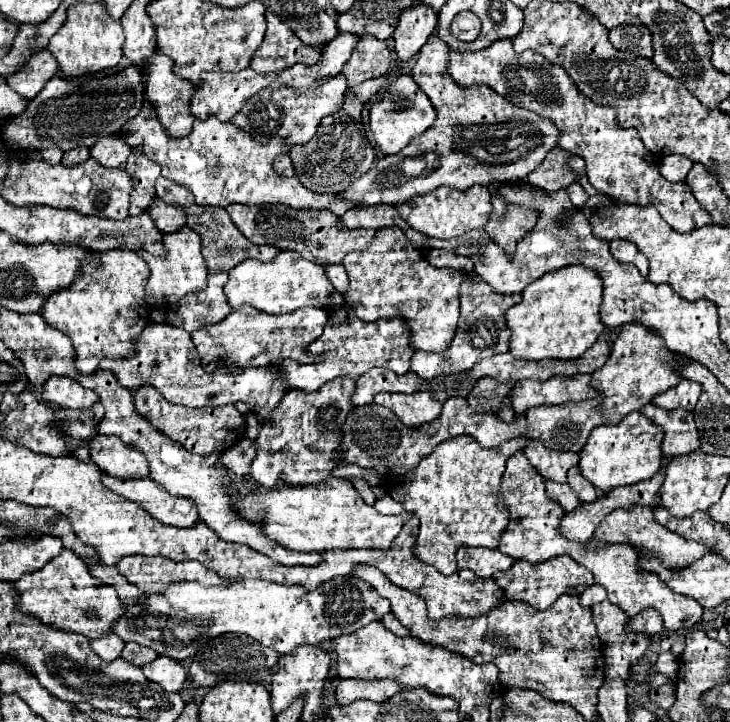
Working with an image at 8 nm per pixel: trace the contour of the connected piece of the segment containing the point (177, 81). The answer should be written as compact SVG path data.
M158 52L144 66L144 82L146 82L146 100L154 108L158 120L168 130L168 134L174 138L190 134L192 122L194 122L194 114L190 114L190 98L196 86L190 82L184 82L184 78L178 78L178 74L174 74L174 62L170 62L170 58Z

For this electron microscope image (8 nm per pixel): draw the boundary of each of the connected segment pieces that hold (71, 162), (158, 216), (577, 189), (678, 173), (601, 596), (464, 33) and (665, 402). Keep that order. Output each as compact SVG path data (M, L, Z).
M78 146L78 148L72 148L72 150L64 152L64 156L62 156L62 164L64 164L64 166L76 166L76 164L88 160L88 158L90 158L88 148L86 148L86 146Z
M154 198L154 202L148 208L150 216L154 218L160 232L176 232L186 224L186 216L176 204L166 204L160 198Z
M578 182L568 186L568 194L570 194L570 200L574 206L584 206L588 202L588 194L584 192L584 188Z
M666 156L660 160L660 172L664 174L666 180L684 180L686 174L690 172L692 162L686 156Z
M600 584L588 586L588 588L584 590L584 594L580 596L582 606L594 606L594 604L598 604L598 602L602 602L602 600L606 600L606 590L604 590Z
M464 10L462 14L458 14L458 16L452 20L450 32L452 32L456 38L464 40L464 42L476 40L478 34L480 34L478 16L476 16L476 14L470 14L470 10Z
M682 380L678 386L674 386L672 390L666 390L666 394L658 394L652 404L658 404L664 410L676 410L676 408L684 408L684 410L694 410L698 398L702 394L702 386L698 382L692 380Z

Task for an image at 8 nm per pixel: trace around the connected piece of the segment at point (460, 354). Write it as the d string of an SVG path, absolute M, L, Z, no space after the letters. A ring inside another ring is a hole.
M475 271L464 272L460 286L460 322L454 334L454 342L450 342L450 346L442 350L442 354L422 354L422 350L414 350L414 356L410 360L412 372L424 378L440 378L468 370L474 362L482 358L492 358L494 354L508 352L510 332L506 328L504 314L510 306L518 304L520 300L520 294L498 294L486 282L482 282L482 278Z

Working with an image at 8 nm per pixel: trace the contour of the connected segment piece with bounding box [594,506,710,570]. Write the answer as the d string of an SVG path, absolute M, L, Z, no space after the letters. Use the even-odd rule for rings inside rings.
M634 506L632 510L614 510L610 512L594 530L594 540L600 542L624 542L624 544L632 544L632 546L642 546L642 550L654 550L654 554L658 554L658 558L662 558L662 562L666 562L666 566L670 566L670 570L678 570L680 566L690 566L690 562L698 560L702 554L708 554L710 548L702 546L698 542L686 540L670 530L666 530L662 524L658 524L652 516L652 508L648 506Z

